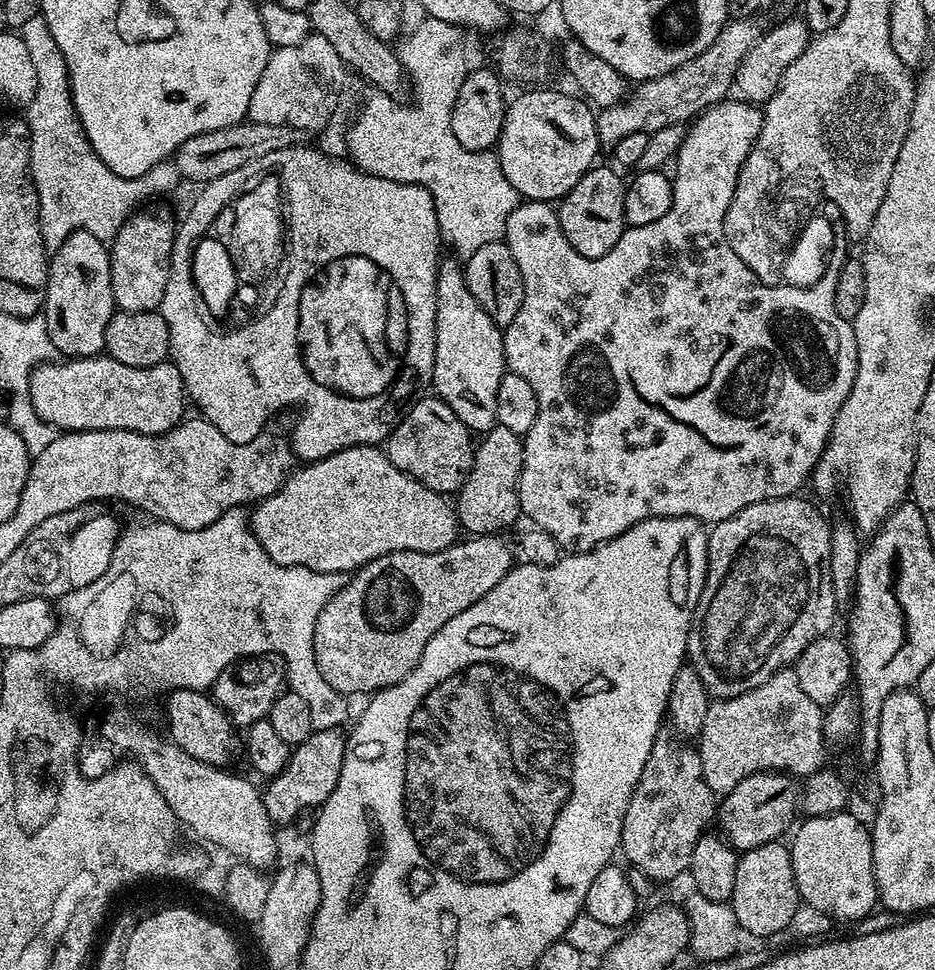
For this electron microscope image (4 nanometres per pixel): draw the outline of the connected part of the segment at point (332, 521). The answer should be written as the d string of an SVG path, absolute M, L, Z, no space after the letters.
M353 446L344 448L341 452L335 452L332 456L327 456L324 460L309 463L307 466L300 466L289 475L288 479L273 496L259 501L250 512L250 531L256 536L256 540L266 550L266 554L276 564L281 564L287 568L309 568L315 572L343 572L351 574L364 564L369 564L374 558L385 556L391 552L441 552L457 543L458 521L455 507L448 504L441 493L430 490L422 482L418 482L413 476L408 476L398 466L391 464L387 455L376 446Z

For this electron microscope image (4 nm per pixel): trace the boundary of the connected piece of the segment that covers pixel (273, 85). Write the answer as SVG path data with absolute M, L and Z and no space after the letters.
M309 34L298 46L277 48L269 56L258 86L254 86L247 119L253 124L266 122L266 126L290 126L316 134L331 122L340 104L344 72L346 65L338 58L338 50L321 36Z

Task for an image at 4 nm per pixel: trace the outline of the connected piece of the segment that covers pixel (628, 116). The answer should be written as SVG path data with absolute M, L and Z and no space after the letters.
M759 15L729 19L715 42L702 54L656 79L641 81L635 87L637 89L623 100L609 108L599 109L596 129L601 145L610 150L622 142L626 134L651 134L666 126L685 125L708 107L725 99L733 91L742 58L746 58L750 46L754 46L766 31L766 24L760 19Z

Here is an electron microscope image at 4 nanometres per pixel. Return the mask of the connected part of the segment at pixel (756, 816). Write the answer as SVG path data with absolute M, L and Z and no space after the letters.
M756 772L742 778L733 792L723 793L718 804L719 831L729 844L741 853L763 844L774 844L788 827L793 827L792 819L798 816L801 785L793 777L782 772Z

